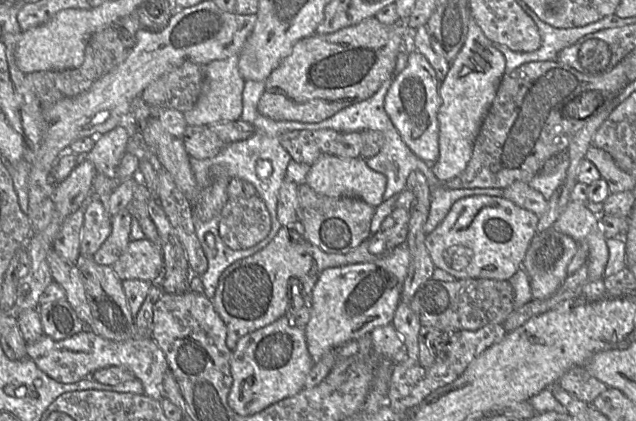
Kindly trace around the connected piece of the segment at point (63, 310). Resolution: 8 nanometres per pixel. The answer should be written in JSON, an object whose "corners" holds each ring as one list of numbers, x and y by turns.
{"corners":[[65,298,39,304,37,310,44,335,55,340,69,338,85,329,84,323]]}

